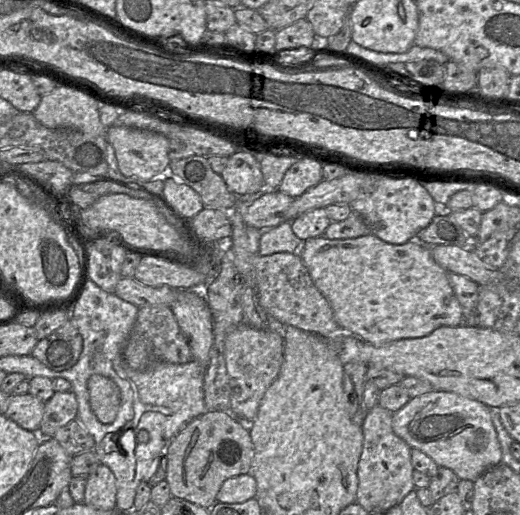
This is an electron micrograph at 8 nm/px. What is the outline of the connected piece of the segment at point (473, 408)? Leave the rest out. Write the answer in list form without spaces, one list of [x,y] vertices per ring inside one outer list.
[[[432,391],[411,399],[393,412],[392,428],[411,449],[425,453],[439,467],[451,469],[460,480],[475,482],[485,471],[502,462],[491,408],[453,392]]]

